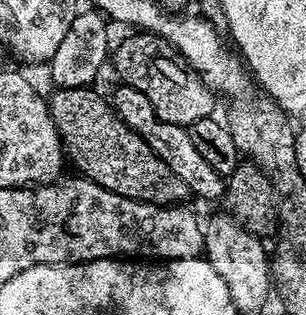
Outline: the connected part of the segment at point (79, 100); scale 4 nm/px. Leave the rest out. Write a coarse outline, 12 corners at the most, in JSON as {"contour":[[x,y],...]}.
{"contour":[[96,88],[48,112],[79,175],[126,198],[179,205],[186,182]]}

